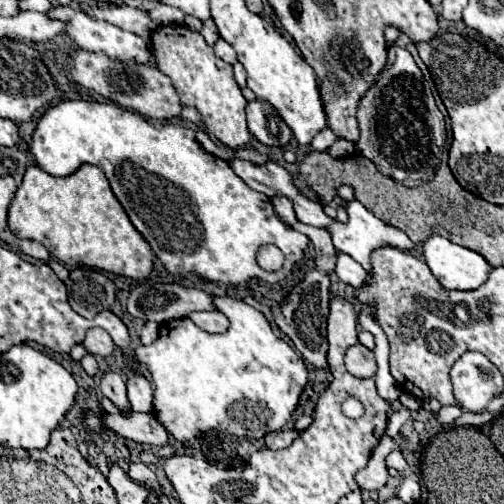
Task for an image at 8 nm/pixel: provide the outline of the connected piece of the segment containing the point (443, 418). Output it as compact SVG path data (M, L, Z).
M443 406L433 418L435 418L437 422L441 422L441 424L451 424L451 422L455 422L461 414L463 414L463 410L457 408L457 406Z

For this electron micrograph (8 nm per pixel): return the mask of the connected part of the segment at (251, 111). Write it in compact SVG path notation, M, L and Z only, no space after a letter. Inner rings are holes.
M255 98L247 104L247 124L249 132L267 146L285 146L293 136L279 112L261 98Z

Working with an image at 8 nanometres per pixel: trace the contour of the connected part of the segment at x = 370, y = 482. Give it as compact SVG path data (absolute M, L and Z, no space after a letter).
M383 436L377 444L377 448L373 450L367 468L359 470L355 480L359 484L361 490L381 490L389 478L387 474L387 466L385 466L385 456L389 452L393 452L395 448L401 448L401 436L397 436L397 440Z

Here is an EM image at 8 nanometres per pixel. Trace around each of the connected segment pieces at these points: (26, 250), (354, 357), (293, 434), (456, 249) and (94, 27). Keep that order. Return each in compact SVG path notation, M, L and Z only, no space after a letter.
M21 240L21 252L35 258L35 260L41 260L41 262L51 260L47 248L43 244L39 244L39 242L33 242L33 240Z
M355 344L345 354L345 366L349 374L357 378L373 378L377 372L377 364L373 358L373 352L367 350L363 344Z
M292 420L289 422L289 428L290 429L287 430L281 429L269 434L269 436L265 436L264 440L266 447L271 450L277 450L290 446L292 442L298 438L301 432L294 428Z
M429 236L425 240L423 258L433 276L447 290L475 290L487 280L491 270L483 256L443 236Z
M51 6L47 12L45 12L47 18L51 20L61 20L65 24L65 34L81 48L85 50L91 50L91 52L105 52L109 58L113 60L137 60L137 62L149 62L151 58L151 48L149 48L149 40L139 36L139 34L133 34L133 32L127 32L123 28L117 28L105 20L95 20L91 16L87 16L85 12L81 10L75 10L75 8L69 8L69 6Z

